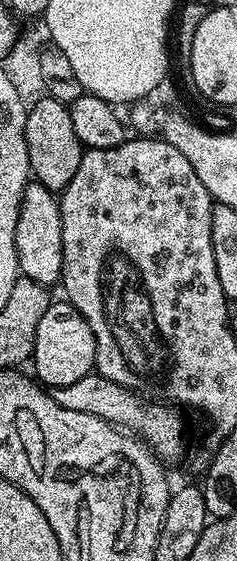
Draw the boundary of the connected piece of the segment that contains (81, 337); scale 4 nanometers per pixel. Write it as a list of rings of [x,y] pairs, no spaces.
[[[69,301],[61,302],[51,302],[48,313],[40,317],[40,325],[36,325],[36,341],[32,356],[35,371],[33,374],[37,382],[50,389],[73,385],[75,381],[80,381],[80,377],[95,370],[96,341],[92,337],[92,329],[86,318]]]

